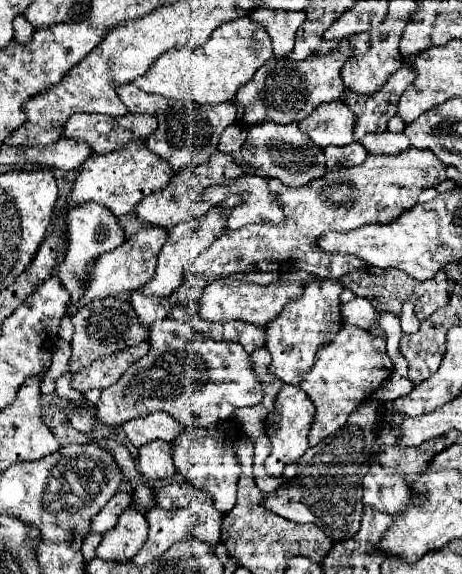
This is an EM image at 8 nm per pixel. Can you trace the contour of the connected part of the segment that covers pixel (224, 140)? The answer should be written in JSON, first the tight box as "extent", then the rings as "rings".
{"extent":[219,123,247,153],"rings":[[[233,123],[225,129],[225,133],[221,135],[221,141],[219,141],[219,149],[223,153],[233,153],[237,151],[243,143],[245,143],[245,137],[247,137],[247,131],[239,125],[239,123]]]}

